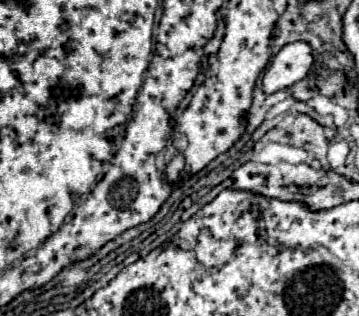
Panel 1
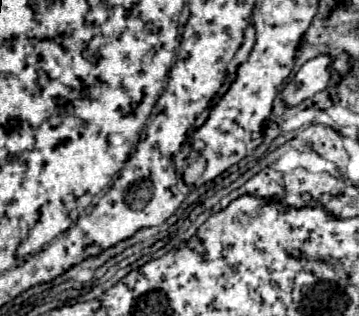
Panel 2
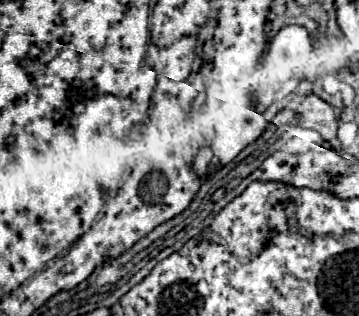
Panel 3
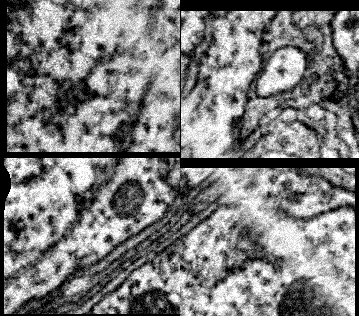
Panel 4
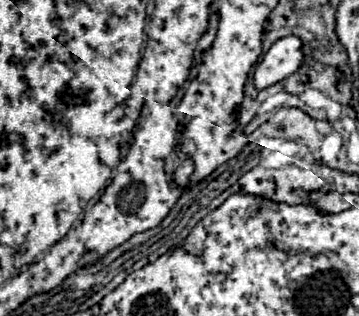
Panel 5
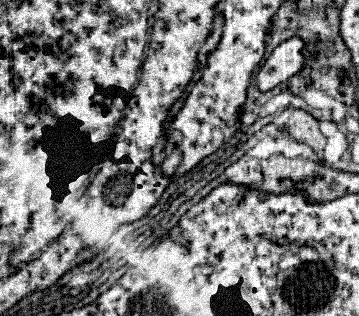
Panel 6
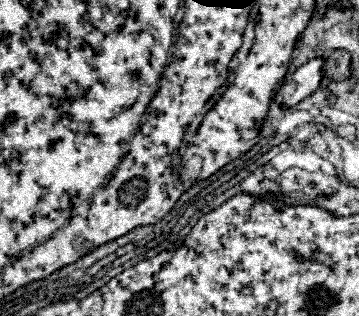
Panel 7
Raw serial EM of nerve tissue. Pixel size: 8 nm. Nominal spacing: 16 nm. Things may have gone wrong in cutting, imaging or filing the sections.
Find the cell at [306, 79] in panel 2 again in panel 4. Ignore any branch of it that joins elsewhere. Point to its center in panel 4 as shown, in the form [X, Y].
[285, 71]

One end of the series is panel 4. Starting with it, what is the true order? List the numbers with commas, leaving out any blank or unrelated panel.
4, 3, 1, 5, 6, 2, 7

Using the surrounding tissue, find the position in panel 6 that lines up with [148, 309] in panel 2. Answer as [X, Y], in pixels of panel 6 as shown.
[144, 309]

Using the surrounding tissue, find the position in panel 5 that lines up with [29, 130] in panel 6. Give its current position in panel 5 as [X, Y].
[42, 138]

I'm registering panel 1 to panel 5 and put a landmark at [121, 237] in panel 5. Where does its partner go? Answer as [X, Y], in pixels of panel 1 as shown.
[113, 232]

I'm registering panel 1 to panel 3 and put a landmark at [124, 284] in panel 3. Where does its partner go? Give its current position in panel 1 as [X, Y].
[90, 287]

